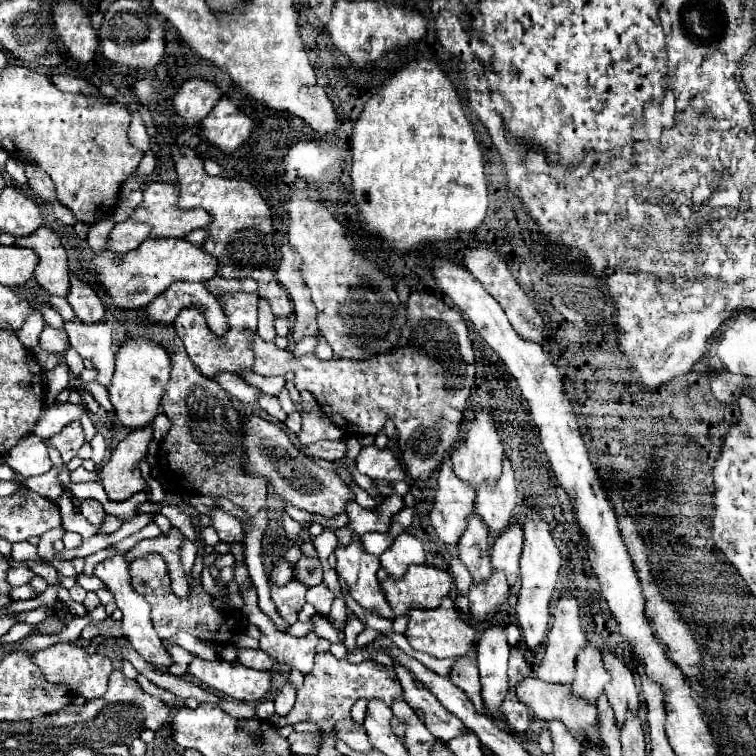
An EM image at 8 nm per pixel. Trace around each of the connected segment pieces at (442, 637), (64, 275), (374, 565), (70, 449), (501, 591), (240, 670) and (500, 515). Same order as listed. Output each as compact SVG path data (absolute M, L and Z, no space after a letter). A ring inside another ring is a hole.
M444 598L438 608L432 610L408 610L408 626L406 626L406 638L410 646L418 652L426 652L436 658L456 658L456 656L466 656L472 650L472 642L476 640L476 630L468 620L458 612L454 606L452 598Z
M42 226L32 236L16 240L16 246L30 248L38 254L38 266L34 268L34 280L50 294L68 296L70 292L70 268L68 254L50 228Z
M354 536L348 546L336 546L334 554L338 558L336 572L348 584L352 598L358 600L366 610L374 610L378 616L392 620L392 610L388 608L376 578L380 568L378 556L362 548L360 536Z
M70 422L60 434L52 436L48 444L60 452L64 464L70 462L78 454L80 446L84 444L84 432L82 432L80 422Z
M492 572L492 576L484 584L472 584L468 592L470 600L470 620L472 622L486 622L498 614L498 606L506 604L508 584L504 572Z
M194 658L194 662L188 666L188 672L210 690L242 702L260 700L270 690L268 672L246 668L240 662L206 662L202 658Z
M504 458L504 470L494 488L478 488L476 492L476 514L482 518L490 534L502 534L512 520L518 492L514 484L514 472L508 458Z

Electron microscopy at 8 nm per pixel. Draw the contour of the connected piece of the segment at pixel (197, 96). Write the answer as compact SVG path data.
M192 78L182 84L182 88L174 94L174 110L178 116L182 116L188 124L200 124L200 120L206 118L206 114L214 108L214 104L220 100L222 92L214 84Z

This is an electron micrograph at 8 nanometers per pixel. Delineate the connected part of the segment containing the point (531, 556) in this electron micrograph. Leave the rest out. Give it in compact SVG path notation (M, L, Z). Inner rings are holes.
M530 514L524 524L524 550L522 550L522 558L520 558L522 588L520 588L518 602L516 602L516 622L522 632L522 642L524 642L526 650L530 650L530 652L538 650L548 634L550 600L552 600L552 592L554 592L554 586L558 580L560 560L562 560L560 550L550 536L548 524L538 514Z

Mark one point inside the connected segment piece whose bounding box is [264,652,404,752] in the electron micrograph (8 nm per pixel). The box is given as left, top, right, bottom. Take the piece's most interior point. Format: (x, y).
(330, 690)

